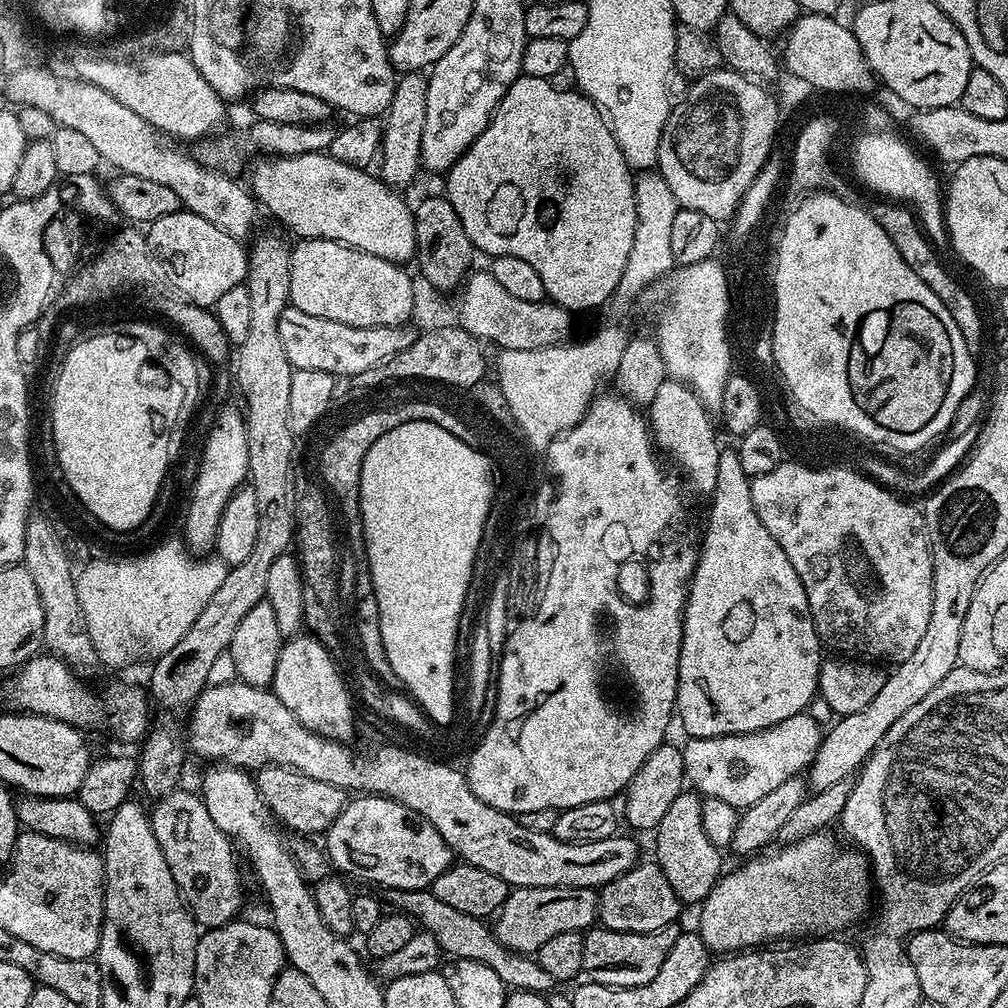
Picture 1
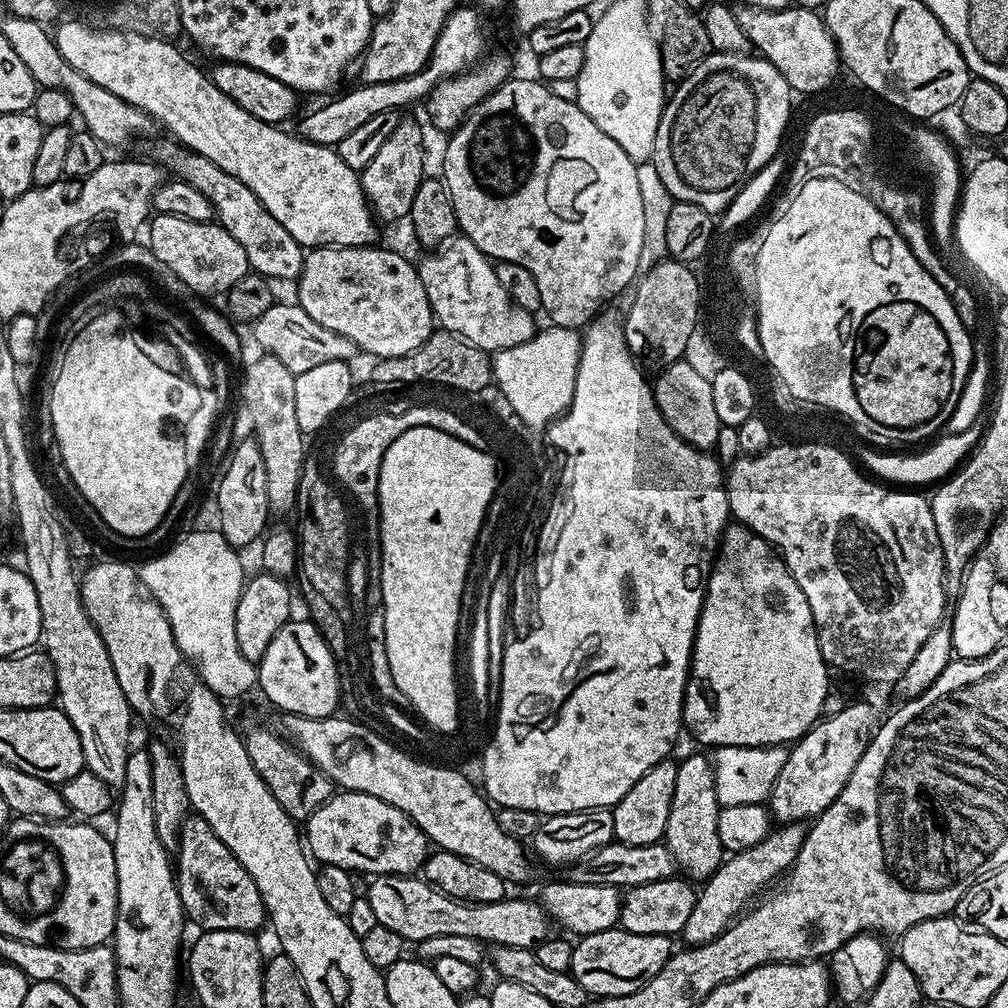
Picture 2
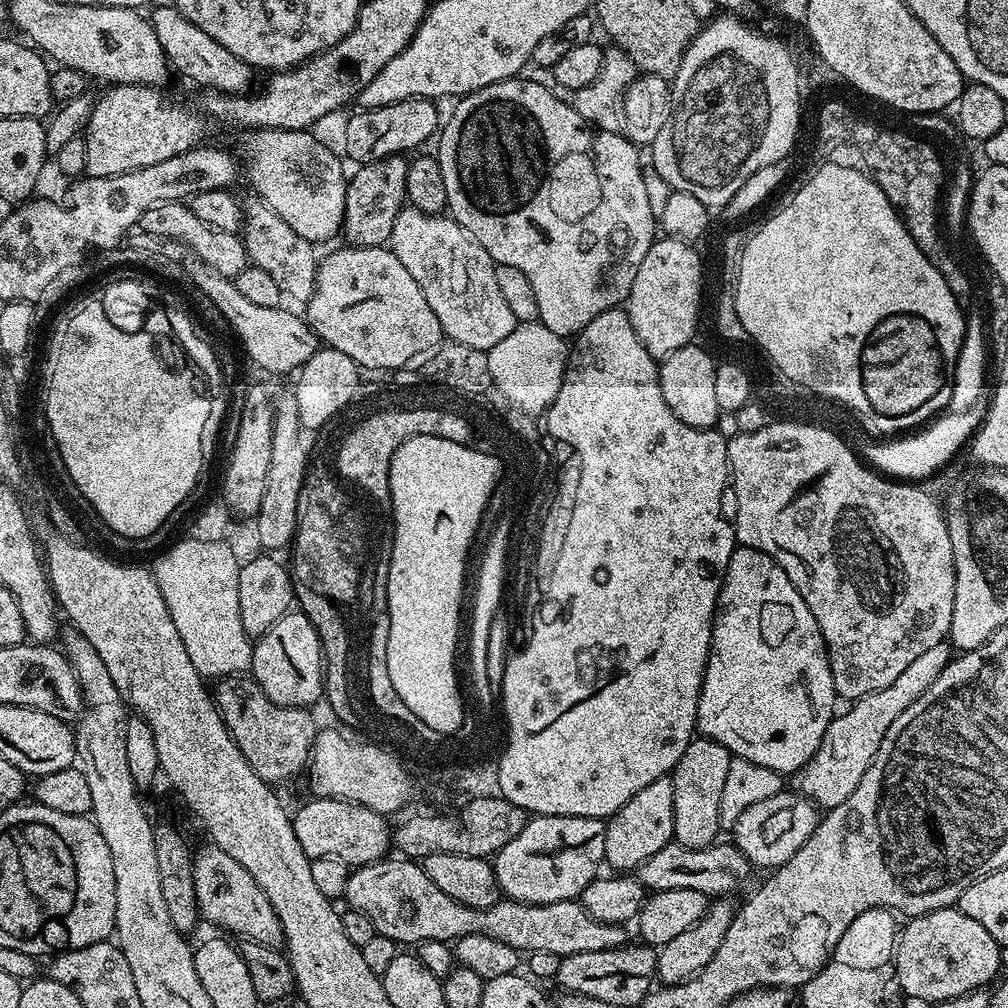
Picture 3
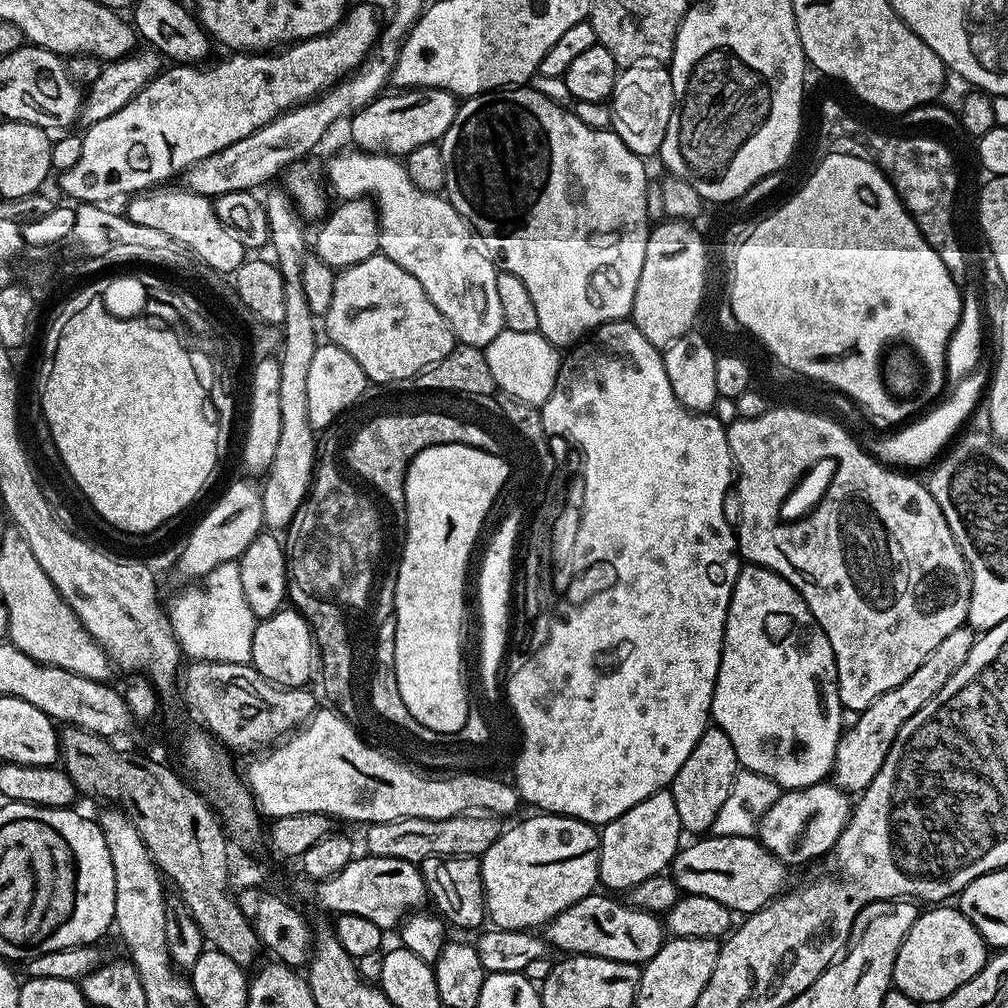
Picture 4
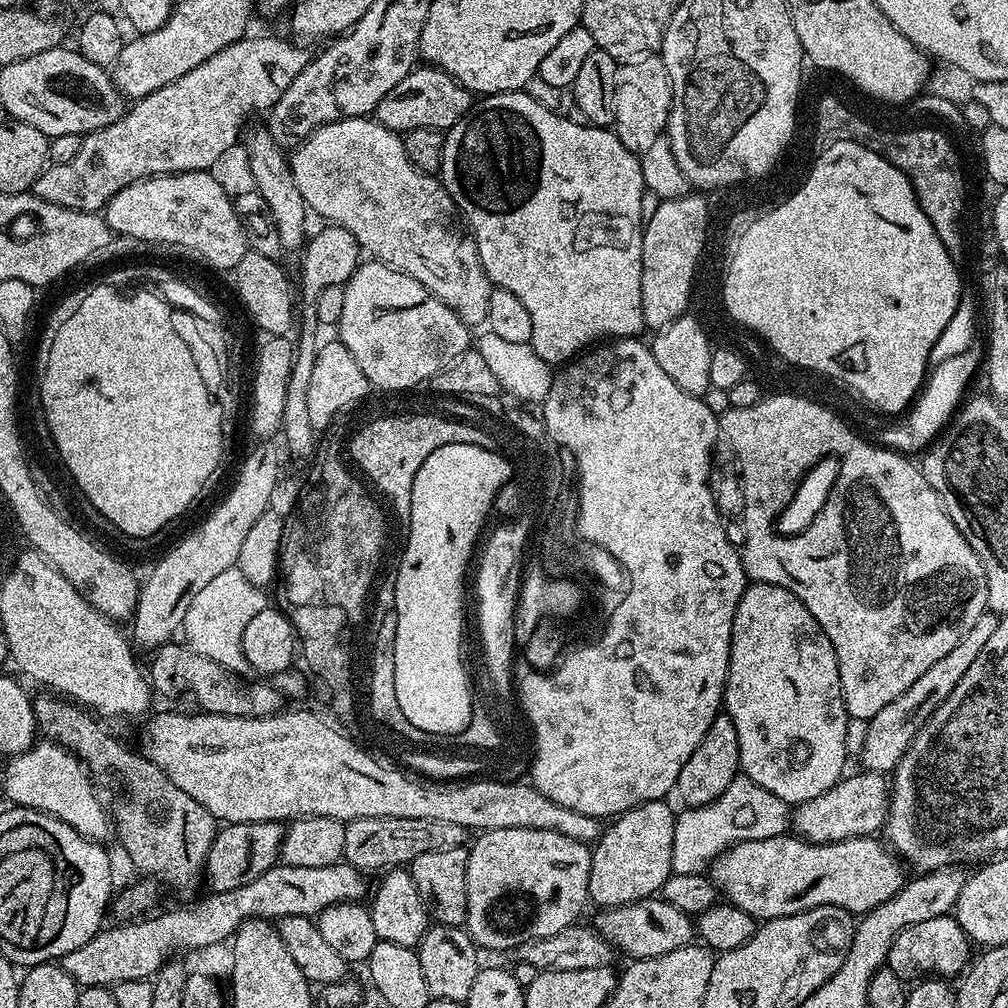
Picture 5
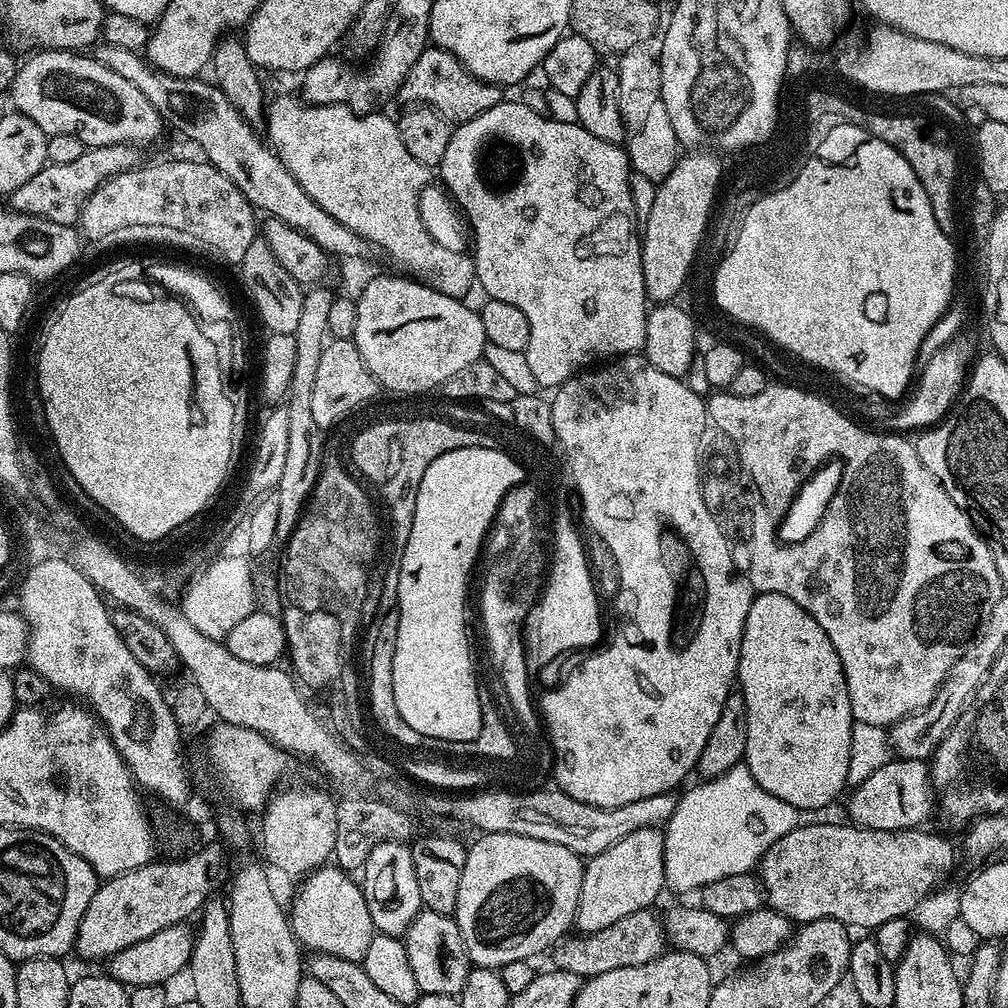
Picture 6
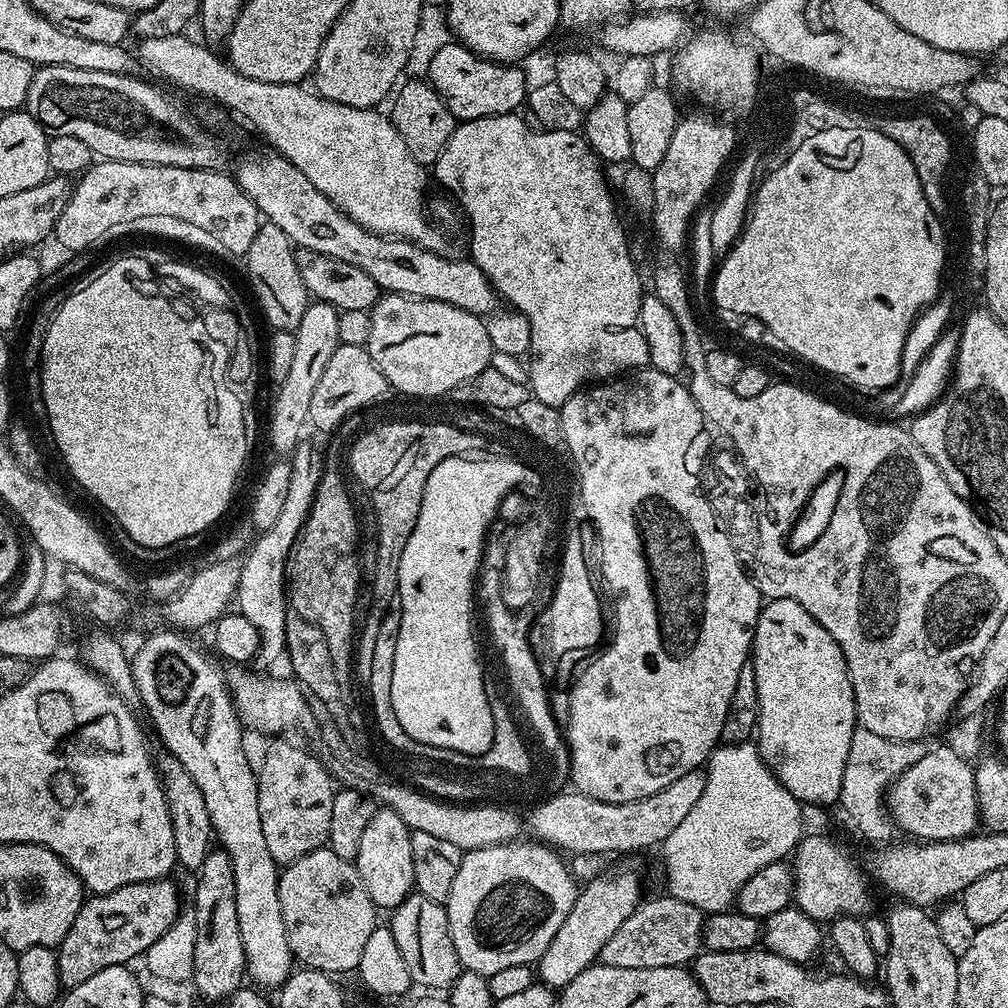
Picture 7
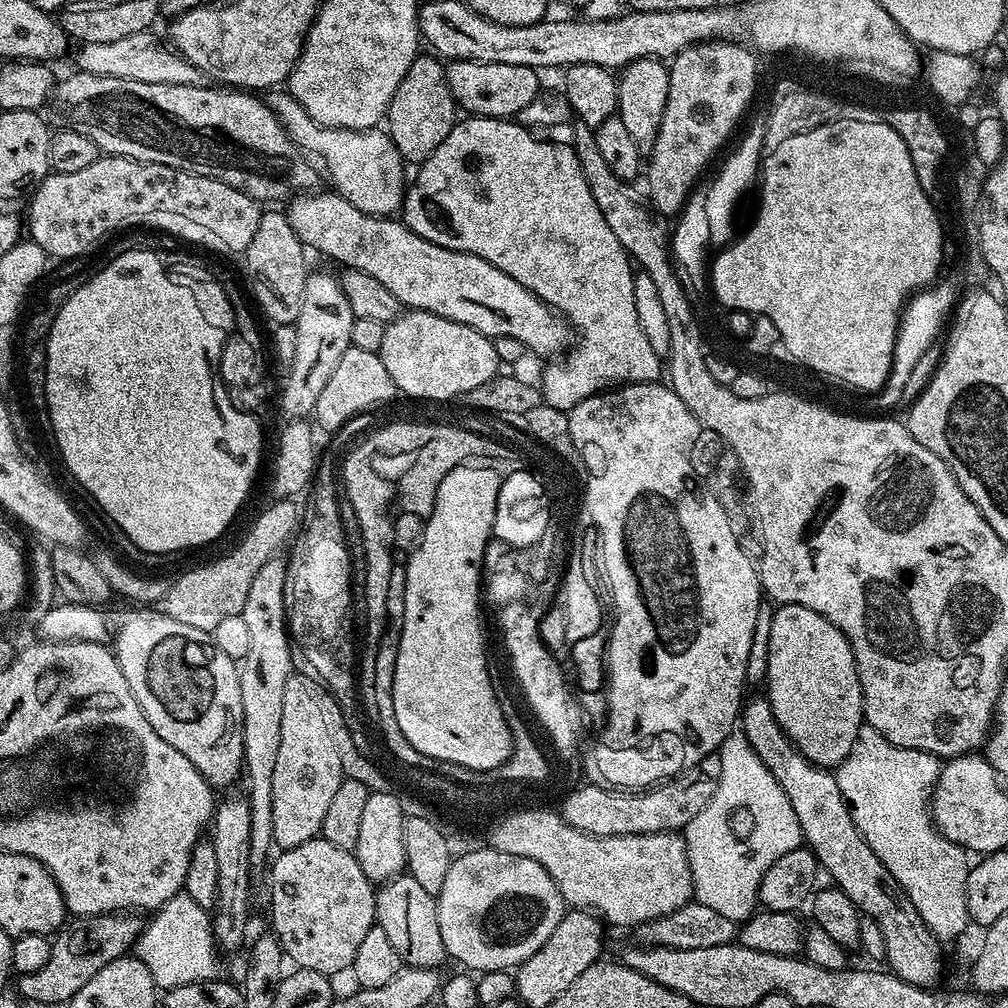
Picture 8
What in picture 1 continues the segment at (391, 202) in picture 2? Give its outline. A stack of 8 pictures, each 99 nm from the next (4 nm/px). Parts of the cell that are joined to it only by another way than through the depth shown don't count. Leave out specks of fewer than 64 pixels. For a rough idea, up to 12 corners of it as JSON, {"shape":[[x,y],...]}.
{"shape":[[406,72],[383,117],[378,175],[397,190],[421,171],[428,77]]}

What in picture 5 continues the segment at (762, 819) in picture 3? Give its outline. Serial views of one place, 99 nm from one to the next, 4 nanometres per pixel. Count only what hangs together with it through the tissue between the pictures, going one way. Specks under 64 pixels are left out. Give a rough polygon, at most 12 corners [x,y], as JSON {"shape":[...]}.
{"shape":[[845,775],[795,805],[790,828],[812,844],[879,833],[890,784]]}

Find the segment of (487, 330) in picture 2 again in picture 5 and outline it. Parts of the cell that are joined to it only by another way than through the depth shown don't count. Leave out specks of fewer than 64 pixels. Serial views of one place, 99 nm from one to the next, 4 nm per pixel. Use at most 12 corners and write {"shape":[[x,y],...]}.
{"shape":[[374,118],[290,156],[304,205],[469,326],[493,283],[453,202]]}

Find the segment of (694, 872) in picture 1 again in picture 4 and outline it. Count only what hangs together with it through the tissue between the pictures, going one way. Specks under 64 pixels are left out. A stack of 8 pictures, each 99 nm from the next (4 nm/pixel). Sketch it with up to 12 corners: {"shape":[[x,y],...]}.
{"shape":[[703,729],[670,780],[685,833],[704,834],[740,763],[730,738]]}

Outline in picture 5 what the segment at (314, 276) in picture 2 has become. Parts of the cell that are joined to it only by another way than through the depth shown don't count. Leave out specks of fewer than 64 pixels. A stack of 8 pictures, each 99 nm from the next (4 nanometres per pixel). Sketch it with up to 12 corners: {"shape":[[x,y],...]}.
{"shape":[[364,262],[338,338],[373,389],[404,392],[469,351],[422,282]]}

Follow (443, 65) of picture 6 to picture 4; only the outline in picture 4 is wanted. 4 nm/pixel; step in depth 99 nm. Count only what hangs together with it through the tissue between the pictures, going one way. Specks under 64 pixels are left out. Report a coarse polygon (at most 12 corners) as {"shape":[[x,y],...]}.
{"shape":[[441,88],[381,94],[350,117],[351,143],[397,158],[450,130]]}

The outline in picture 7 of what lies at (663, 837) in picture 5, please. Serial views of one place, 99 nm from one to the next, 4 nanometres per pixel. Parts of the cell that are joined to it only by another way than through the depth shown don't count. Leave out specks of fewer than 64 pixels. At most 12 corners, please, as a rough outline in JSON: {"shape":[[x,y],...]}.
{"shape":[[606,872],[577,891],[539,958],[563,990],[642,902],[638,873]]}

